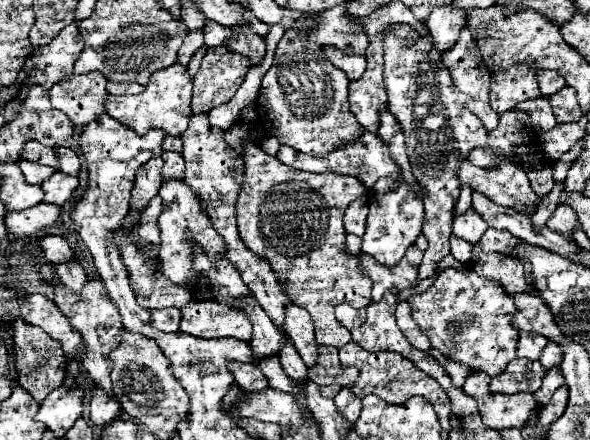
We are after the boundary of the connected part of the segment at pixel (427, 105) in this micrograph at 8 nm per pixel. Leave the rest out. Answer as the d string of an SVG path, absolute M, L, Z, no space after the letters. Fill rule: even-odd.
M391 25L385 31L385 87L389 111L405 133L413 175L425 193L423 235L427 237L429 247L419 267L419 281L423 281L433 275L437 261L449 255L451 223L455 217L453 211L461 191L457 169L473 149L487 143L487 129L457 101L457 89L449 71L441 63L441 53L431 43L431 35L419 37L409 25ZM409 39L415 39L413 47L407 47Z

